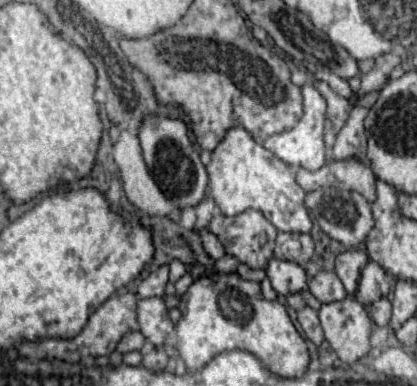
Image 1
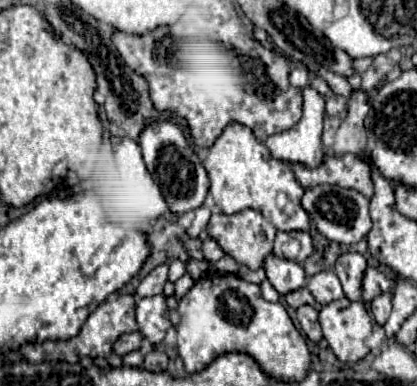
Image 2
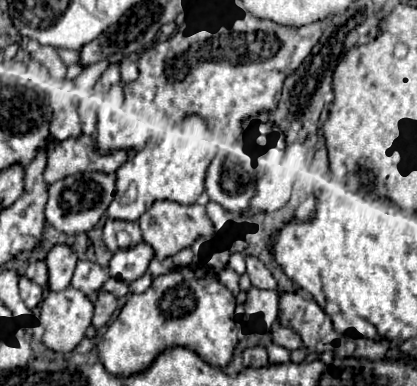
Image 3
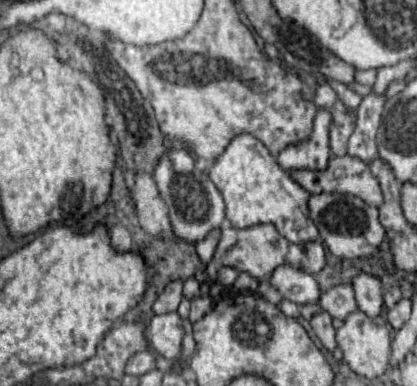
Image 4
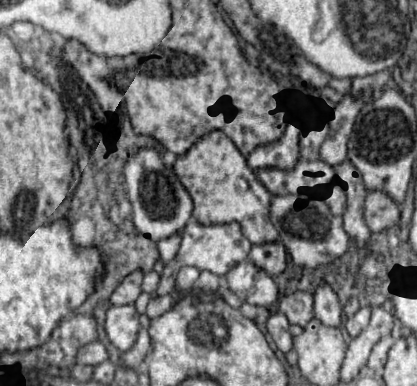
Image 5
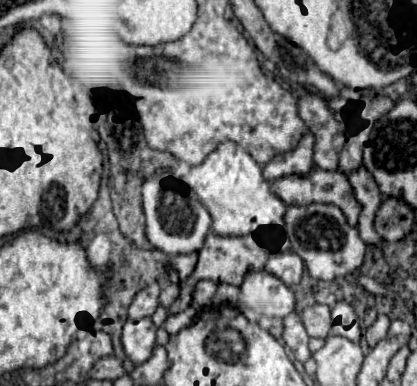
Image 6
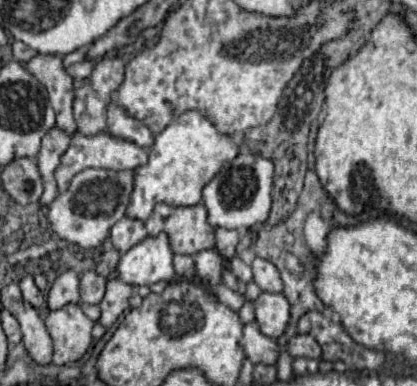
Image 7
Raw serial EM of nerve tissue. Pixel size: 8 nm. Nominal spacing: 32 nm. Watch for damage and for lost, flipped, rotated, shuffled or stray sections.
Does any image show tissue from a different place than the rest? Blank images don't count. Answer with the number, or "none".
none

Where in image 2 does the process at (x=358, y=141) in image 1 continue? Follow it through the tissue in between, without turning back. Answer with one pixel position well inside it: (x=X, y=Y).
(x=351, y=137)

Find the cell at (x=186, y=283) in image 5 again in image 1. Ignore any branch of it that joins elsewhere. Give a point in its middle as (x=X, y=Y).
(x=214, y=249)

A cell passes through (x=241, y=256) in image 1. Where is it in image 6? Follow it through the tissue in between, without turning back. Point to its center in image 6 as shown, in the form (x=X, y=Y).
(x=225, y=259)

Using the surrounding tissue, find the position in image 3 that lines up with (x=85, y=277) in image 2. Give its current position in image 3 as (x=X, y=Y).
(x=328, y=272)

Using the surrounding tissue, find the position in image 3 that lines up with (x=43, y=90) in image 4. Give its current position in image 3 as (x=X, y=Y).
(x=395, y=67)

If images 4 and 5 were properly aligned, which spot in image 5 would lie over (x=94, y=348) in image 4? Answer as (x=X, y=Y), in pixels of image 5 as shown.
(x=50, y=335)

